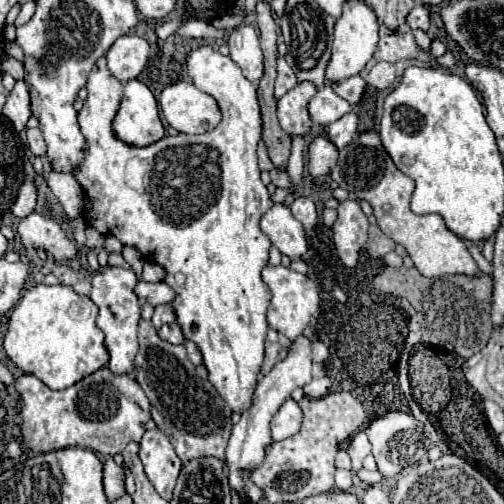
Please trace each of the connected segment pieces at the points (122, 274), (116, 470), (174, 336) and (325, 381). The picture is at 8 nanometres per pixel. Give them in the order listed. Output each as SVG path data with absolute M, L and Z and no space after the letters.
M106 266L102 272L98 272L92 278L92 302L100 308L96 326L104 332L104 346L110 354L108 368L112 374L132 374L134 370L134 358L138 354L138 340L136 340L136 328L140 320L140 304L134 296L134 284L138 282L136 274L130 268L118 268L118 266Z
M106 458L102 462L102 474L104 474L104 494L108 498L108 502L114 502L118 496L124 496L126 494L126 488L124 488L124 470L112 460L112 458Z
M172 322L172 324L164 324L160 330L158 330L158 334L164 338L164 340L168 340L170 344L184 344L184 334L182 334L182 328L176 324L176 322Z
M324 376L324 378L314 378L310 384L306 384L304 392L308 398L322 398L330 392L330 388L332 388L332 380Z

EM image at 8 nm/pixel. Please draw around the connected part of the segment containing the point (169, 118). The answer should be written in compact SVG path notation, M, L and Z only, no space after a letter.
M190 82L166 86L160 94L160 106L166 122L184 134L210 132L222 120L218 102Z

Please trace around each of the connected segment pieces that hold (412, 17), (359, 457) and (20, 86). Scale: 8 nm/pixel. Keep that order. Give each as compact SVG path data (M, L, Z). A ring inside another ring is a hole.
M416 4L416 6L410 10L410 14L406 16L406 22L408 22L408 26L410 26L412 30L416 30L416 28L428 30L428 26L430 26L428 8L426 8L424 4Z
M358 432L352 440L350 440L350 446L348 446L348 454L352 458L352 470L358 472L362 468L362 460L370 454L372 446L370 446L370 440L366 436L366 432Z
M16 80L16 84L10 90L10 96L2 108L2 114L12 120L12 124L16 126L16 132L24 130L24 126L30 118L30 94L28 94L28 86L24 80Z

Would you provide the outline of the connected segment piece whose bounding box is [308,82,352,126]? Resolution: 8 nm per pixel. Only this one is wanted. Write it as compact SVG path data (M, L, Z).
M328 82L322 88L318 88L316 96L308 102L308 112L310 112L312 122L320 126L332 124L334 120L338 120L340 116L344 116L350 110L352 106L346 100L342 100Z

